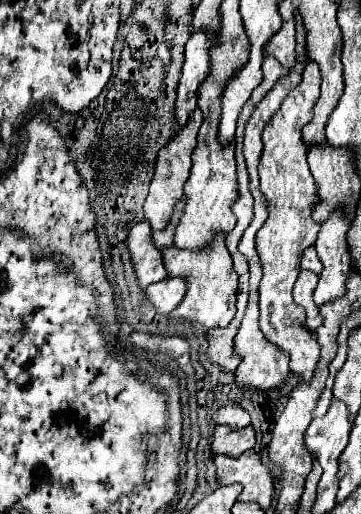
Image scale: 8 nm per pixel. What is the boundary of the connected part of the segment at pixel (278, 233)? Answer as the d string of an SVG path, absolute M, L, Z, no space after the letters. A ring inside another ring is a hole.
M310 60L302 74L302 82L286 96L262 132L264 154L260 158L260 186L270 206L268 220L256 234L256 250L264 268L260 282L260 328L272 344L290 354L290 370L306 382L312 378L314 366L320 358L320 344L316 334L306 328L306 312L294 302L292 288L300 274L302 252L308 246L314 246L320 232L320 224L312 220L314 206L320 202L320 196L306 162L308 146L302 140L302 128L312 118L314 104L320 96L320 82L320 68Z

